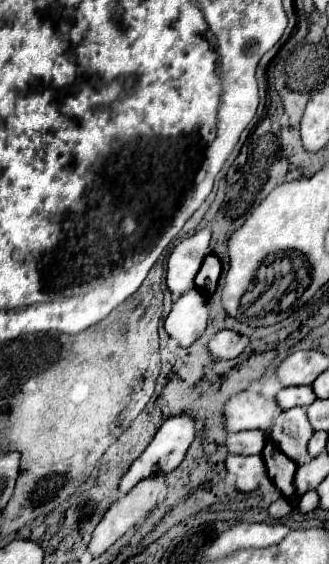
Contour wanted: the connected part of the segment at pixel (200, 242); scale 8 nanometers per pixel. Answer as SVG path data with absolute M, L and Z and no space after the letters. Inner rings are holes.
M204 227L204 229L196 231L192 237L180 241L174 247L174 251L172 251L170 259L168 259L168 281L166 281L166 285L168 285L174 299L178 299L182 293L186 293L188 289L194 287L194 277L200 271L200 265L202 265L204 257L210 253L210 235L212 235L210 227Z

